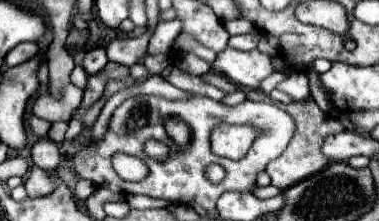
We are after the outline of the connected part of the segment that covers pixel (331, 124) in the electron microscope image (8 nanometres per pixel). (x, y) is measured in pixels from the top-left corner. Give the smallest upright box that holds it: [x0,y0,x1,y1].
[267,104,345,190]

